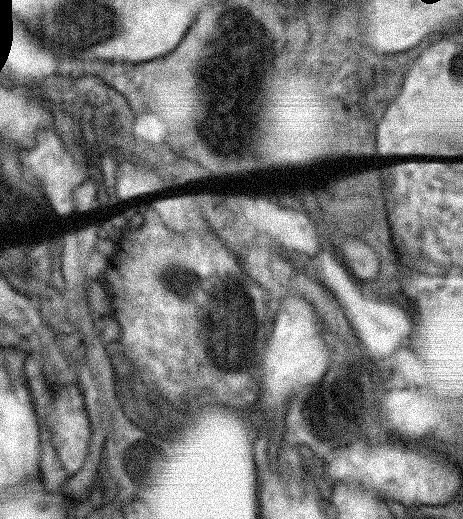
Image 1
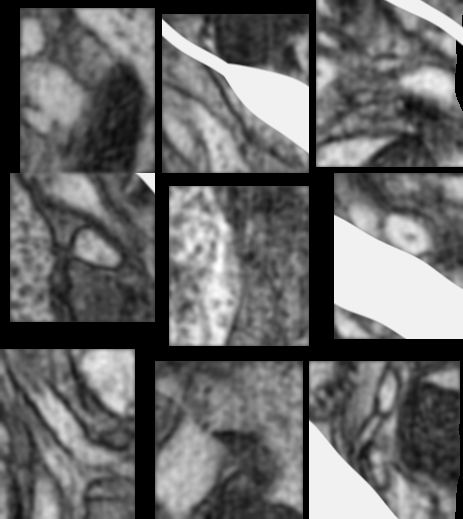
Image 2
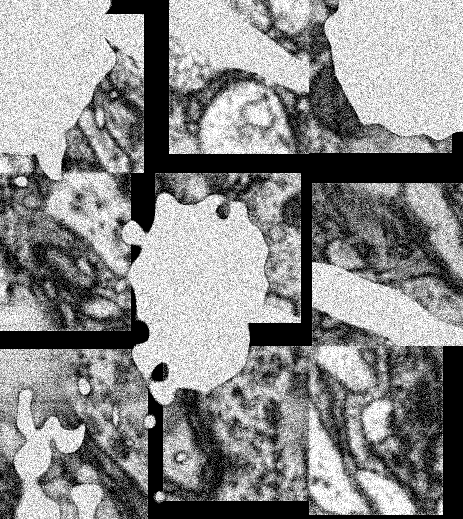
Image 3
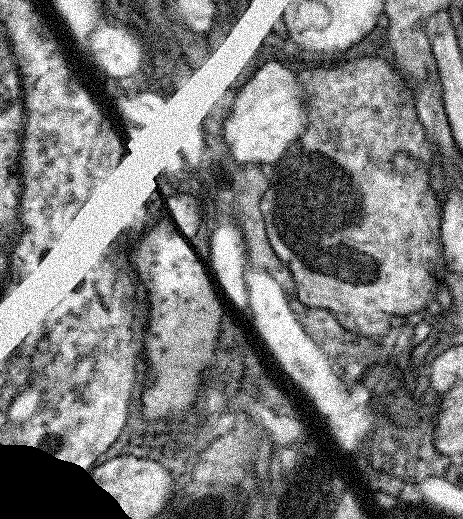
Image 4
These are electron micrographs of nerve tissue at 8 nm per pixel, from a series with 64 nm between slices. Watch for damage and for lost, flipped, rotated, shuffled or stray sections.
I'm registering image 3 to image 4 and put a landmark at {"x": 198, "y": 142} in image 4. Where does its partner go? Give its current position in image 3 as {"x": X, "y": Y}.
{"x": 0, "y": 441}

